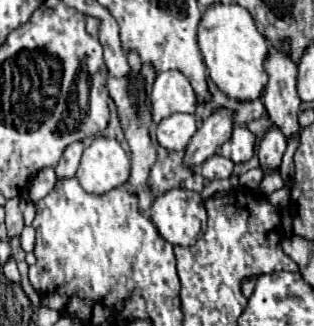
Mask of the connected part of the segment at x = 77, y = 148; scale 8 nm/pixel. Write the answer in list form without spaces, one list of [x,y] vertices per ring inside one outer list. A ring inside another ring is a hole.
[[[75,141],[75,143],[71,143],[71,145],[63,151],[63,157],[61,157],[59,165],[55,167],[55,173],[57,173],[59,179],[65,179],[65,177],[69,177],[69,175],[75,177],[75,171],[77,171],[77,167],[79,167],[79,159],[81,159],[81,153],[83,153],[85,145],[87,145],[85,141]]]

